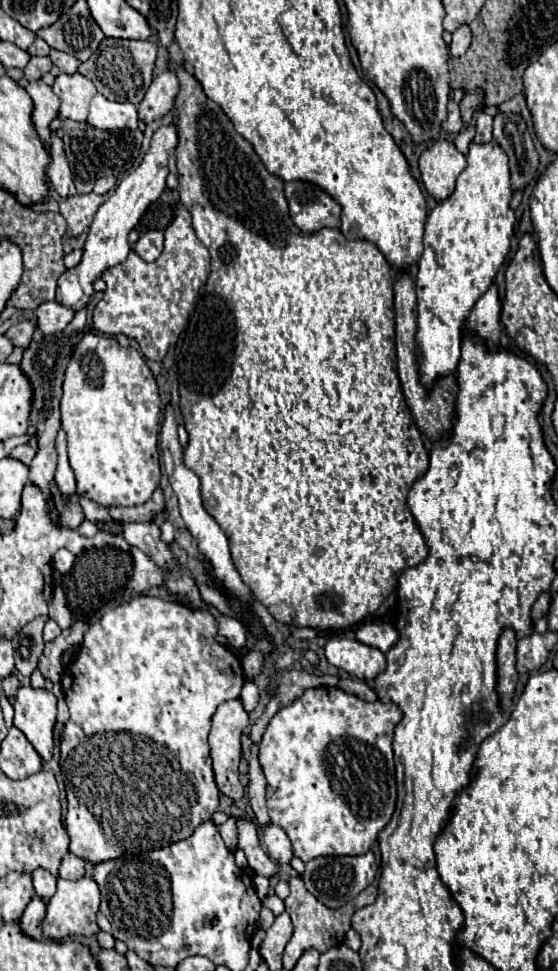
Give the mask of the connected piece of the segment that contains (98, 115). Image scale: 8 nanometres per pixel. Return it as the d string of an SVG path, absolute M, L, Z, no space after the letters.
M101 94L91 100L91 110L87 122L101 130L135 130L137 128L137 108L131 102L111 102Z

